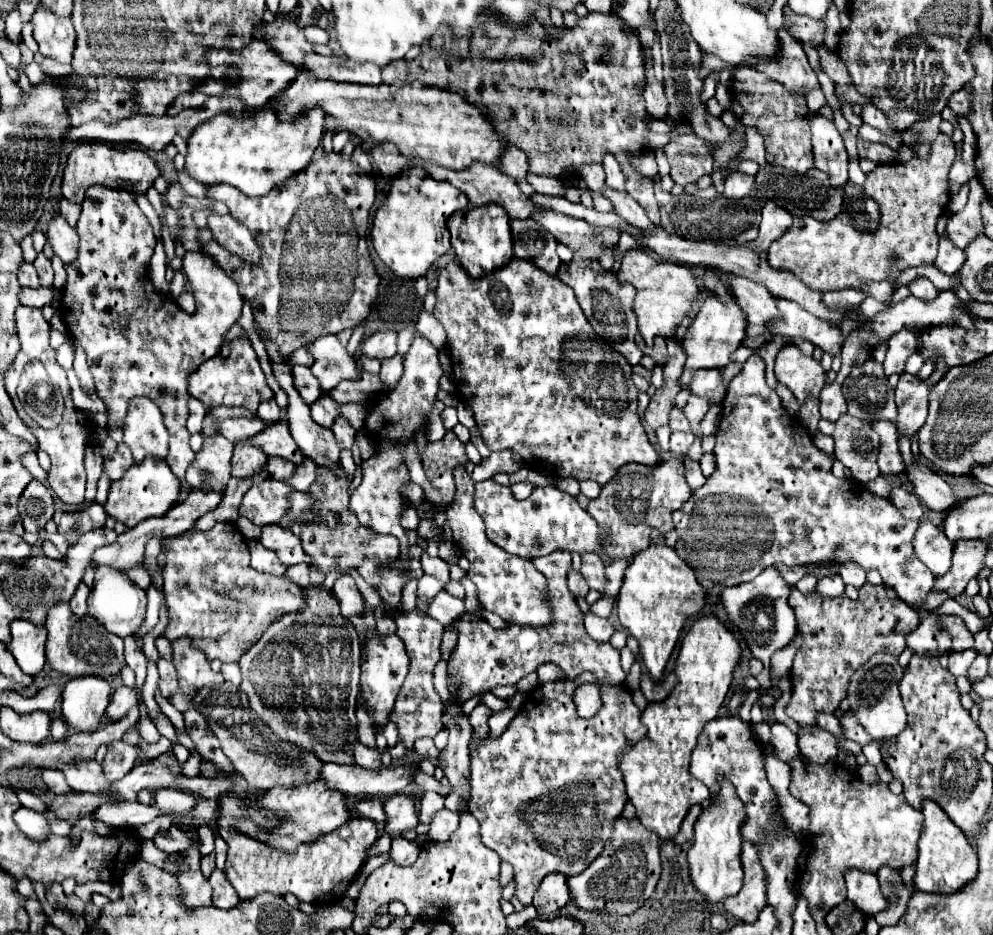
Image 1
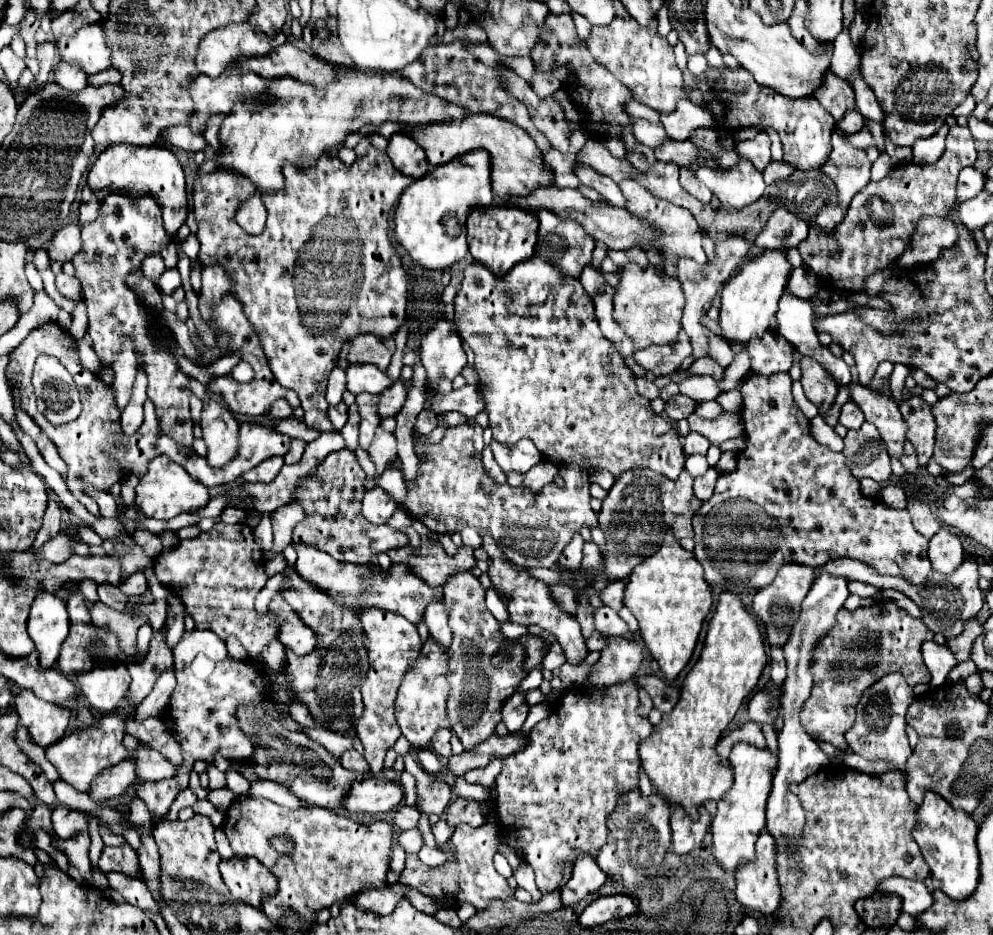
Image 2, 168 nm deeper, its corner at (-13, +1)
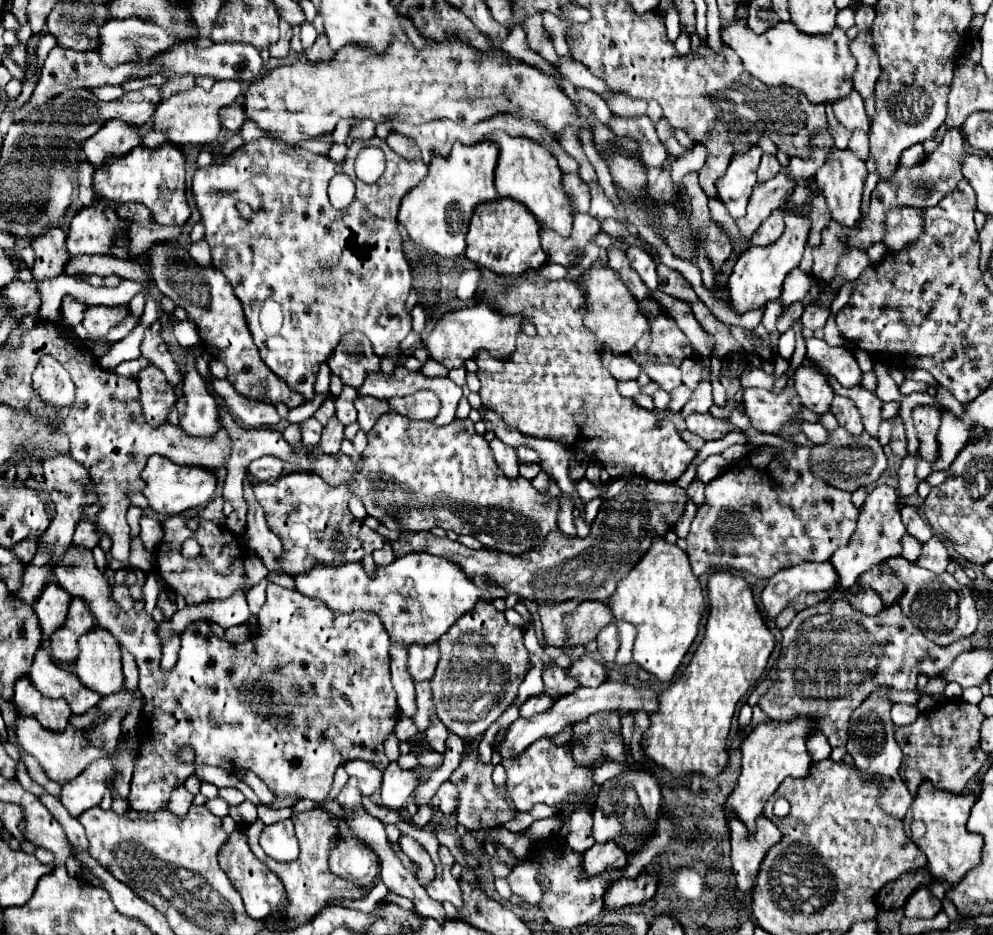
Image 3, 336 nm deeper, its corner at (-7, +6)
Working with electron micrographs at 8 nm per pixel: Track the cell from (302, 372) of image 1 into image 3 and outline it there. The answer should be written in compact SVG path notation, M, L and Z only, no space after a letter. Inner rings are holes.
M321 364L319 372L315 376L315 392L329 392L329 378L331 378L329 366Z

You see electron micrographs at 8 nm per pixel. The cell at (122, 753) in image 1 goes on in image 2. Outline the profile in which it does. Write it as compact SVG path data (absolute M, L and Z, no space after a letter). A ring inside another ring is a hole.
M123 759L121 763L99 773L97 779L93 781L93 789L89 791L91 799L101 801L101 799L113 799L113 797L123 795L127 787L135 783L137 779L135 767L137 767L135 759Z

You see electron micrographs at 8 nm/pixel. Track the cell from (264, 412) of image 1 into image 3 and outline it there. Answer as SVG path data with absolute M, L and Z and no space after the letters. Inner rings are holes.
M213 380L213 390L221 396L229 408L229 412L243 422L245 428L263 428L275 426L281 418L273 404L267 402L253 402L245 396L239 396L227 380Z

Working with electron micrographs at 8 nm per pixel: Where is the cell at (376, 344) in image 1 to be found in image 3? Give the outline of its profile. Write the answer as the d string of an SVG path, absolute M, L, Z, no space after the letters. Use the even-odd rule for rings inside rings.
M355 334L339 342L335 352L327 360L327 366L335 376L341 378L343 384L359 388L367 372L379 372L379 362L381 358L373 354L373 348L367 336Z

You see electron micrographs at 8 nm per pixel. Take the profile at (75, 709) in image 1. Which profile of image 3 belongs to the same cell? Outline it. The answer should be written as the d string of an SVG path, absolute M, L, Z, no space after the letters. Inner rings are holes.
M95 626L87 636L79 638L79 650L75 672L83 686L101 696L109 696L123 688L121 648L111 632Z

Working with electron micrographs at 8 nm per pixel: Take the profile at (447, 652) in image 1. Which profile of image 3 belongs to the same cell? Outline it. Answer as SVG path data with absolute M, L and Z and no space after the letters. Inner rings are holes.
M479 602L471 612L463 614L439 640L441 658L437 672L431 678L431 692L435 700L437 718L445 724L451 734L457 734L465 740L483 736L485 730L513 704L517 698L517 688L523 682L525 674L531 668L529 652L523 646L523 628L513 626L505 620L505 614L495 610L491 602Z

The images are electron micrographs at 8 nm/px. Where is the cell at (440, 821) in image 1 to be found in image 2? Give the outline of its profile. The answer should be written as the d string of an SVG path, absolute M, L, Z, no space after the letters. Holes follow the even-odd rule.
M455 799L445 811L445 815L447 815L447 825L451 829L455 829L459 823L469 823L473 827L479 827L485 823L479 811L479 803L473 799Z

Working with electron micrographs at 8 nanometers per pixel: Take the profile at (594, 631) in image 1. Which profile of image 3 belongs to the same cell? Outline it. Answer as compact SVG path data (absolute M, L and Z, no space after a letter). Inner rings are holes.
M609 624L605 630L599 632L597 646L599 646L599 652L605 660L605 664L613 664L617 648L619 648L619 632L617 632L615 624Z

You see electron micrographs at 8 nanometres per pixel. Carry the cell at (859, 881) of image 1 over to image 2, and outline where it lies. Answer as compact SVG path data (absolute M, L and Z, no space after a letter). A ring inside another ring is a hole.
M891 877L881 881L881 885L877 885L879 893L897 893L903 899L903 913L909 915L919 915L925 909L931 907L933 897L927 891L927 887L921 881L909 881L903 877Z

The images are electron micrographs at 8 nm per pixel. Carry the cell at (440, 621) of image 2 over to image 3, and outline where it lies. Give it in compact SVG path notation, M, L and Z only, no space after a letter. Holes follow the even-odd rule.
M431 644L431 646L419 646L421 650L411 650L409 652L409 662L407 662L407 670L411 674L413 682L421 682L421 680L431 680L437 668L437 660L439 660L439 646Z

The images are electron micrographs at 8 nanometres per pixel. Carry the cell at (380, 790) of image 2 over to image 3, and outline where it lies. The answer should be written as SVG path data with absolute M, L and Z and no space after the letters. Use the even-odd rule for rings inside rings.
M391 762L383 772L381 798L383 806L391 810L401 810L413 796L415 788L421 784L423 776L419 770L403 770L397 762Z

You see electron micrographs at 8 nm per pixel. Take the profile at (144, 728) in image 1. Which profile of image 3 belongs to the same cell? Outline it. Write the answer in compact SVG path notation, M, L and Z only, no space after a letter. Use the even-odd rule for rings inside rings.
M93 708L93 710L89 710L89 712L83 714L83 716L75 716L75 714L73 714L69 724L75 724L75 726L79 726L79 728L87 728L87 726L91 726L97 718L99 718L99 710Z

